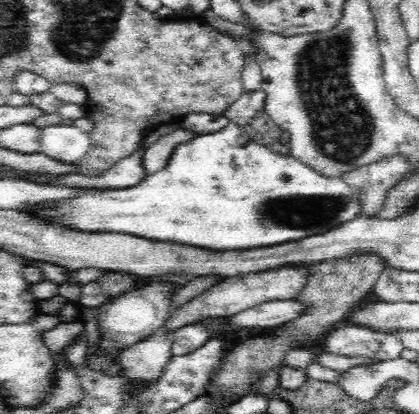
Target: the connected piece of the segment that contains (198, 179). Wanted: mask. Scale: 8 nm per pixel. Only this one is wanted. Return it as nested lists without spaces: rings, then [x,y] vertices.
[[[233,122],[228,123],[226,127],[213,133],[203,135],[194,135],[194,138],[188,139],[186,142],[180,143],[174,152],[170,155],[170,160],[166,166],[155,172],[154,174],[146,175],[146,178],[130,188],[108,189],[108,190],[90,190],[90,192],[80,192],[74,198],[68,200],[60,200],[54,204],[40,204],[40,206],[26,206],[26,209],[20,209],[24,214],[34,214],[39,218],[44,218],[51,224],[58,224],[65,228],[73,230],[82,230],[83,232],[108,232],[114,234],[133,234],[141,238],[149,240],[160,240],[161,242],[176,242],[177,244],[190,244],[191,246],[200,246],[209,250],[238,250],[238,249],[254,249],[264,246],[272,246],[283,244],[286,242],[298,241],[302,238],[314,236],[316,234],[324,234],[359,218],[363,214],[362,201],[360,201],[360,191],[354,189],[352,185],[348,185],[346,181],[340,177],[326,177],[320,172],[314,170],[314,167],[306,165],[306,163],[298,160],[292,153],[278,153],[270,150],[266,146],[262,146],[252,139],[242,127]]]

